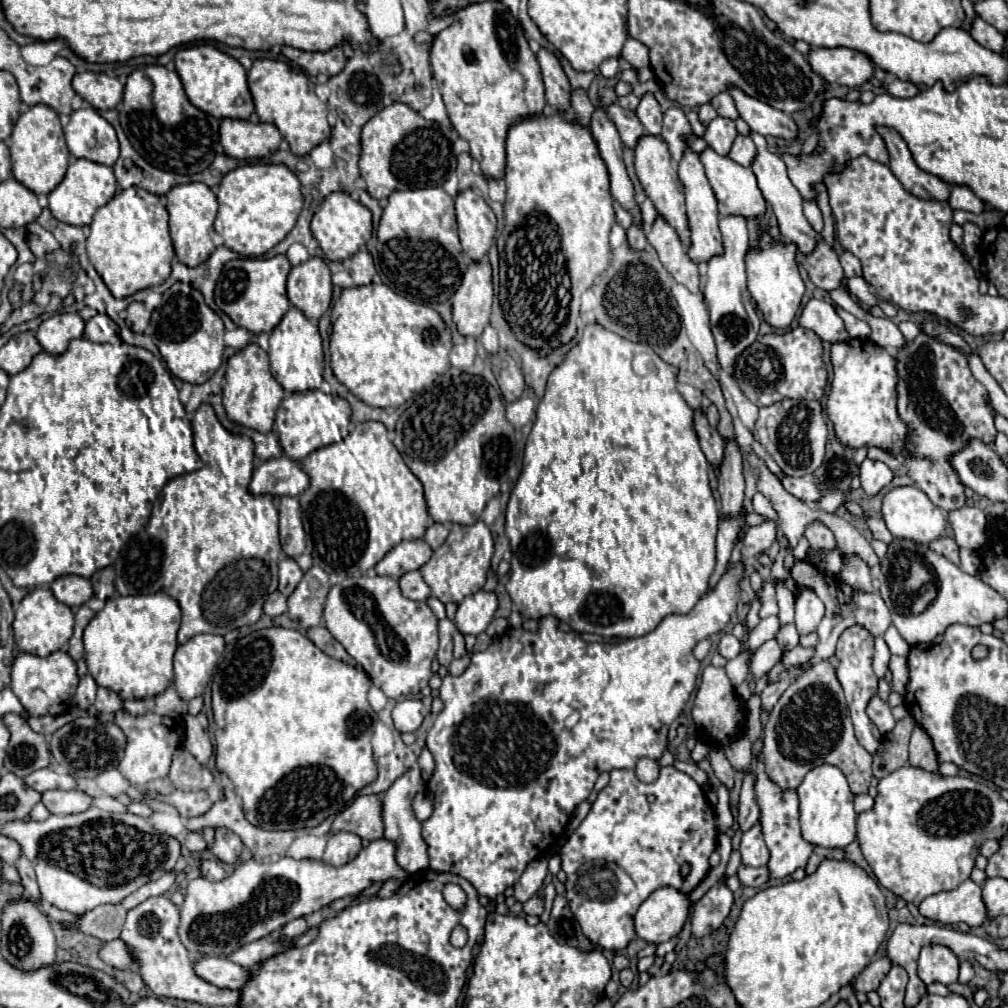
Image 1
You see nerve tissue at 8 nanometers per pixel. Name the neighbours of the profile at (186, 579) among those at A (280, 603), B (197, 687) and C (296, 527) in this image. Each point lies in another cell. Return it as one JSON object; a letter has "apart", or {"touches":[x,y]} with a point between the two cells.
{"A":{"touches":[265,600]},"B":{"touches":[199,634]},"C":{"touches":[278,527]}}

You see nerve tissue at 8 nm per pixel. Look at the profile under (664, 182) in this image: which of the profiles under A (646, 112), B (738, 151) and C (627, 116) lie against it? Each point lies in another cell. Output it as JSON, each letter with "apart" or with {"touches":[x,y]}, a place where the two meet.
{"A":{"touches":[652,134]},"B":"apart","C":{"touches":[638,140]}}

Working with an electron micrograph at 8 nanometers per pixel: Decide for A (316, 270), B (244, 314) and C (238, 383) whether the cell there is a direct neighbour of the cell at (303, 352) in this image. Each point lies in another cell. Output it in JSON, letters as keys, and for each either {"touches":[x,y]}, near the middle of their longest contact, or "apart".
{"A":{"touches":[304,314]},"B":{"touches":[280,319]},"C":{"touches":[274,376]}}

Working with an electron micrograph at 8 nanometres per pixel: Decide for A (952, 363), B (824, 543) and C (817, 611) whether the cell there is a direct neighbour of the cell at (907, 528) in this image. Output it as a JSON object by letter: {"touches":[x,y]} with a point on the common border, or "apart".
{"A":{"touches":[930,499]},"B":"apart","C":"apart"}

